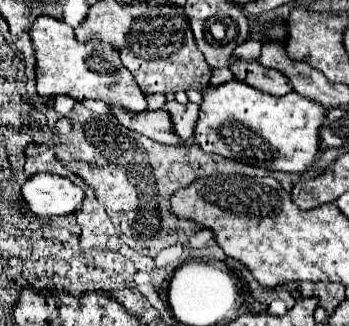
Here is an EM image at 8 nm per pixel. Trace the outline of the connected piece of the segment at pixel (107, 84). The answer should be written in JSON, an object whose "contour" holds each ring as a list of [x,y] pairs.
{"contour":[[[40,16],[32,28],[30,38],[36,52],[36,90],[40,96],[66,94],[78,102],[102,100],[112,106],[124,106],[132,112],[148,110],[146,96],[136,84],[130,70],[120,62],[116,48],[108,42],[78,42],[72,26],[62,20]]]}

